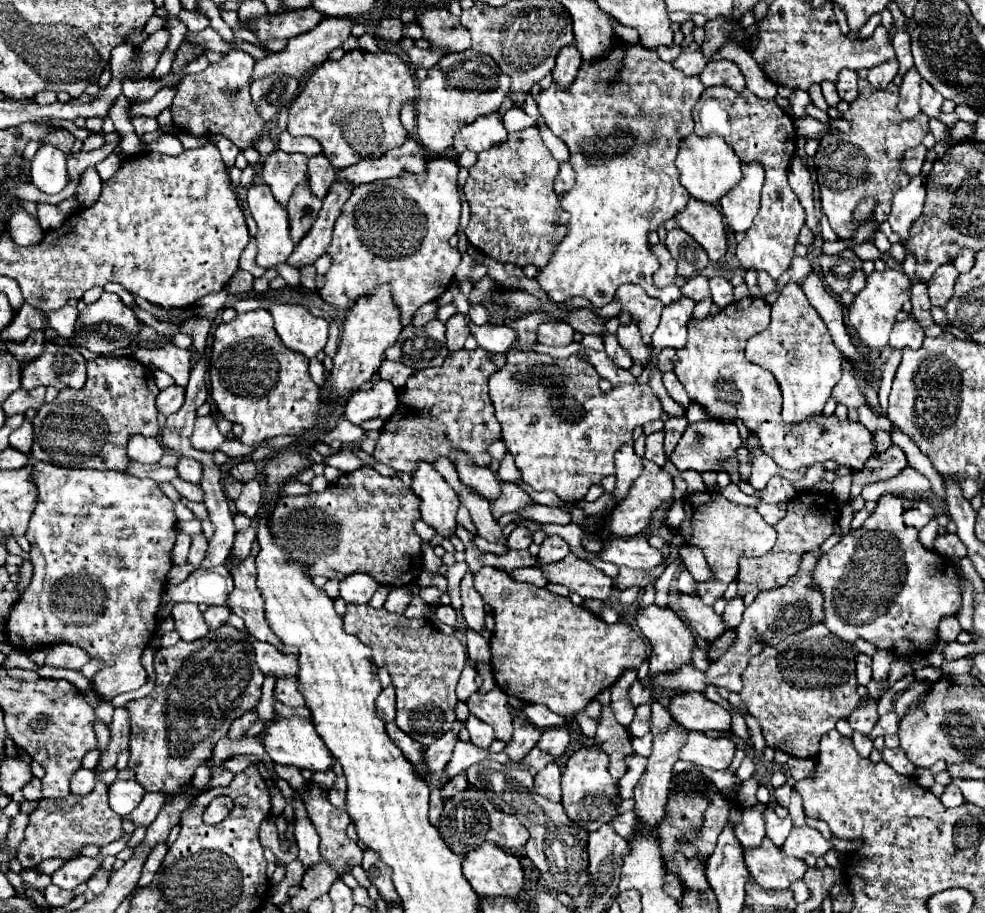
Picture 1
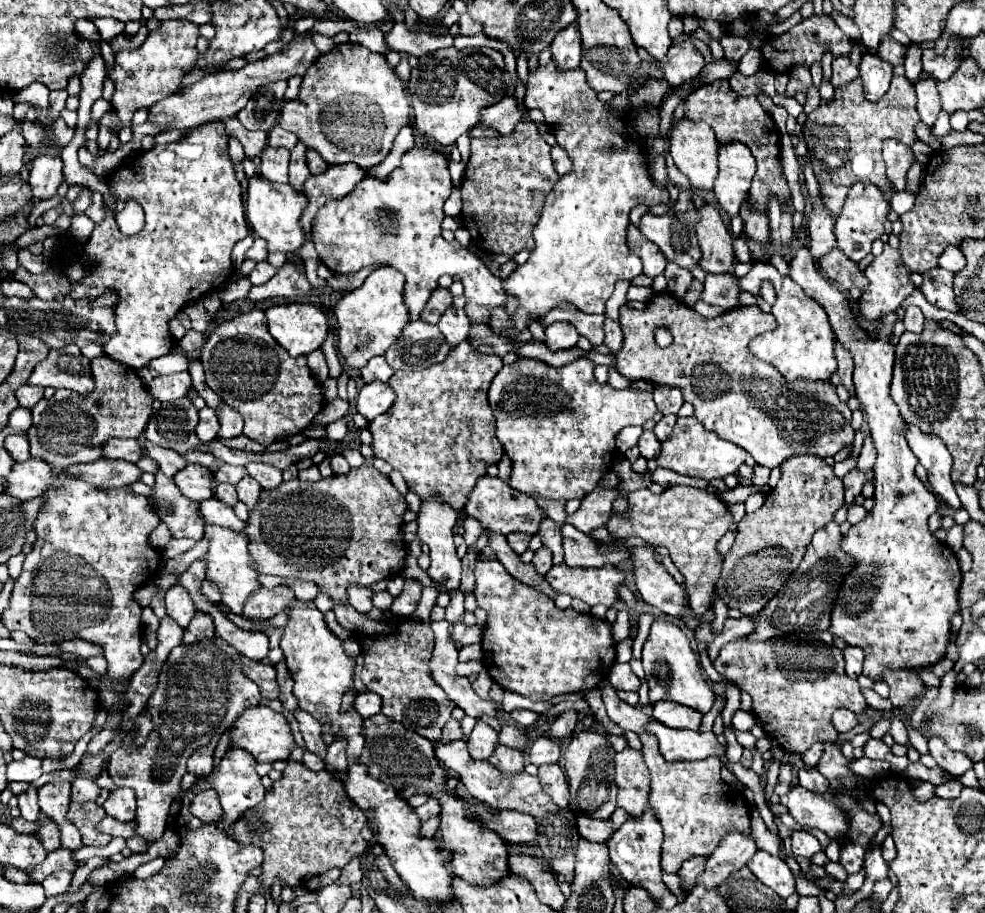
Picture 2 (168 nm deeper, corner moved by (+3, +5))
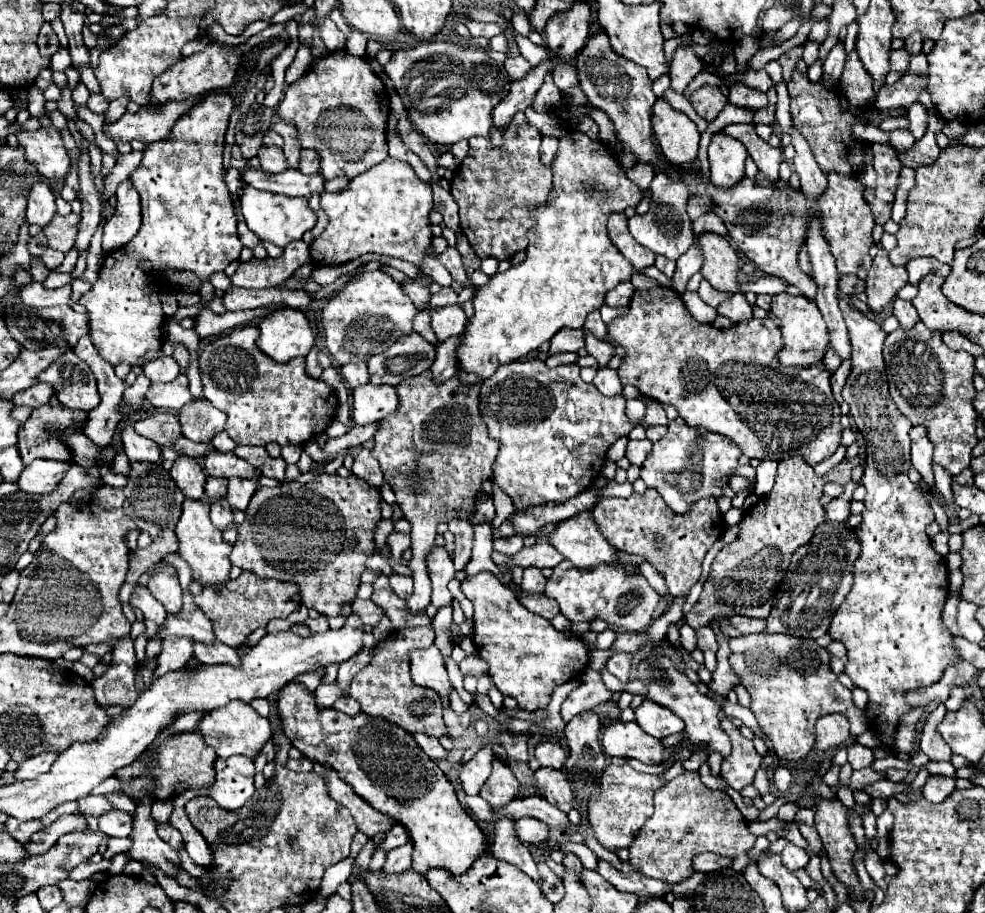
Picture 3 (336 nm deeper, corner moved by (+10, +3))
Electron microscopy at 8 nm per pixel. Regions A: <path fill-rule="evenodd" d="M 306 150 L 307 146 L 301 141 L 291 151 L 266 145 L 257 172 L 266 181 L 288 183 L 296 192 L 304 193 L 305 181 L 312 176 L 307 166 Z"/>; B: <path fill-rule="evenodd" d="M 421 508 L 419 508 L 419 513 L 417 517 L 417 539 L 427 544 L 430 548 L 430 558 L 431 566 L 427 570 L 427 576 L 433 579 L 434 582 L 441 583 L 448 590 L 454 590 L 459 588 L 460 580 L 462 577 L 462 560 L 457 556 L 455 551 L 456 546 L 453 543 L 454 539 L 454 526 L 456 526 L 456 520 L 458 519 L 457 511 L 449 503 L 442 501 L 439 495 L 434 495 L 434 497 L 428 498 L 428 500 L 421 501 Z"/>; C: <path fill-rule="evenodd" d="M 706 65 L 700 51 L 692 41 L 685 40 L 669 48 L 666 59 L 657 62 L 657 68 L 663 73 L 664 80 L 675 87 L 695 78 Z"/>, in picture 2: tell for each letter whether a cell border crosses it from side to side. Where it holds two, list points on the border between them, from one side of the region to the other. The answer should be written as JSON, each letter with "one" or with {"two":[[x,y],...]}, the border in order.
{"A":{"two":[[290,151],[287,167],[288,182]]},"B":"one","C":"one"}

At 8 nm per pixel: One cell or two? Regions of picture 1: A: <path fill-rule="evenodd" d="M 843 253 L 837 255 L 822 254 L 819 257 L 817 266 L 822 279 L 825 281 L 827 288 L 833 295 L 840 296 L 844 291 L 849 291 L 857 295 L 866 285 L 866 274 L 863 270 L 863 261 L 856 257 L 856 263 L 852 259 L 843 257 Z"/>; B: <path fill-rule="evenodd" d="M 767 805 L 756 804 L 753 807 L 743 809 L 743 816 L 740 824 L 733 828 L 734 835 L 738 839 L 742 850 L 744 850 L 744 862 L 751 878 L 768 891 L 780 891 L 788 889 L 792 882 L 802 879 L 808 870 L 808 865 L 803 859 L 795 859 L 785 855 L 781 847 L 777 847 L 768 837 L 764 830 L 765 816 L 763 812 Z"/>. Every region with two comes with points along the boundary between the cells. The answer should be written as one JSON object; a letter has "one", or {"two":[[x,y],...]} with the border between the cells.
{"A":"one","B":{"two":[[765,835],[758,846],[745,852]]}}

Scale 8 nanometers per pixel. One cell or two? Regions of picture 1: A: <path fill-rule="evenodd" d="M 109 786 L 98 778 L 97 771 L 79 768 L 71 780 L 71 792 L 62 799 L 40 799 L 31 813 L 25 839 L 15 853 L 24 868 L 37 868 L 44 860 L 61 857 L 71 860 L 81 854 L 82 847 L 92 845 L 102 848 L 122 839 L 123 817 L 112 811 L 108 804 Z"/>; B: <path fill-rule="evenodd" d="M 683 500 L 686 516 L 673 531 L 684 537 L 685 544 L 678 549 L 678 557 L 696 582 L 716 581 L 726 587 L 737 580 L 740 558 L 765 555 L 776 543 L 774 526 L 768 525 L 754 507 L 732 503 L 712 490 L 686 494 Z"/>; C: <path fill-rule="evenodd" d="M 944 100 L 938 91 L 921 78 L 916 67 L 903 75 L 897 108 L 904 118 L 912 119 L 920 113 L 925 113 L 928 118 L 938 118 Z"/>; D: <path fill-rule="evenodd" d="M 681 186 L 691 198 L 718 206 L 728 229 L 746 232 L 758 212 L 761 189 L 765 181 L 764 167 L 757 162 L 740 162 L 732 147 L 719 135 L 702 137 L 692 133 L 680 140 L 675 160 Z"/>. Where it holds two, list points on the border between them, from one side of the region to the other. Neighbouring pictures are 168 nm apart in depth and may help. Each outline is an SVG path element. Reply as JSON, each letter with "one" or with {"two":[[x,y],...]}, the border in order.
{"A":{"two":[[97,777],[92,789],[86,794],[73,794],[71,791]]},"B":{"two":[[685,544],[695,545],[700,550],[713,580]]},"C":{"two":[[923,80],[920,83],[918,100],[921,112]]},"D":{"two":[[741,162],[739,181],[718,201],[718,205]]}}

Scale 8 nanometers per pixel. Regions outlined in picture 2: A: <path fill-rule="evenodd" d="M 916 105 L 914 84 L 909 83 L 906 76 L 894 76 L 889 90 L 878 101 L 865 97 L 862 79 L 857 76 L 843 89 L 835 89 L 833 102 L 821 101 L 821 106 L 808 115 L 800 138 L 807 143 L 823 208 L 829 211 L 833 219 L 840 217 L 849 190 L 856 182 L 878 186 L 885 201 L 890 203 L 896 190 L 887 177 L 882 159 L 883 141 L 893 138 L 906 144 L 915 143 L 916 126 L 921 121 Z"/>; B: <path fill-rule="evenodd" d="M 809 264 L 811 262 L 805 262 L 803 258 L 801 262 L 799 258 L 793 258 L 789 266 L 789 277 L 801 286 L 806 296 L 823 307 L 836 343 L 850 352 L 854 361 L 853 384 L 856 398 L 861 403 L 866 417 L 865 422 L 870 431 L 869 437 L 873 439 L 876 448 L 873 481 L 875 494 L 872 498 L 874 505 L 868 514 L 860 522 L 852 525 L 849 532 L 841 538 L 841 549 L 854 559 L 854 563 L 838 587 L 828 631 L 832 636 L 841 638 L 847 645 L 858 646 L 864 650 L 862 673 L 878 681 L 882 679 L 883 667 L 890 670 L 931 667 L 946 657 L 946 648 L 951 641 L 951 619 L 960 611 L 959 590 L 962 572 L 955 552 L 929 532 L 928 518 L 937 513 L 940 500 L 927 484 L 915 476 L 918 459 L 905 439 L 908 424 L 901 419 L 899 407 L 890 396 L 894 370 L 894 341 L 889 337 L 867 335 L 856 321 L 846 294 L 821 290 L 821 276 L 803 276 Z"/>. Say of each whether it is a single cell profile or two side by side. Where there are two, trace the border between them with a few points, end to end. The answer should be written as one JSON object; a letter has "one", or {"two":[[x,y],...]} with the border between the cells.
{"A":"one","B":"one"}

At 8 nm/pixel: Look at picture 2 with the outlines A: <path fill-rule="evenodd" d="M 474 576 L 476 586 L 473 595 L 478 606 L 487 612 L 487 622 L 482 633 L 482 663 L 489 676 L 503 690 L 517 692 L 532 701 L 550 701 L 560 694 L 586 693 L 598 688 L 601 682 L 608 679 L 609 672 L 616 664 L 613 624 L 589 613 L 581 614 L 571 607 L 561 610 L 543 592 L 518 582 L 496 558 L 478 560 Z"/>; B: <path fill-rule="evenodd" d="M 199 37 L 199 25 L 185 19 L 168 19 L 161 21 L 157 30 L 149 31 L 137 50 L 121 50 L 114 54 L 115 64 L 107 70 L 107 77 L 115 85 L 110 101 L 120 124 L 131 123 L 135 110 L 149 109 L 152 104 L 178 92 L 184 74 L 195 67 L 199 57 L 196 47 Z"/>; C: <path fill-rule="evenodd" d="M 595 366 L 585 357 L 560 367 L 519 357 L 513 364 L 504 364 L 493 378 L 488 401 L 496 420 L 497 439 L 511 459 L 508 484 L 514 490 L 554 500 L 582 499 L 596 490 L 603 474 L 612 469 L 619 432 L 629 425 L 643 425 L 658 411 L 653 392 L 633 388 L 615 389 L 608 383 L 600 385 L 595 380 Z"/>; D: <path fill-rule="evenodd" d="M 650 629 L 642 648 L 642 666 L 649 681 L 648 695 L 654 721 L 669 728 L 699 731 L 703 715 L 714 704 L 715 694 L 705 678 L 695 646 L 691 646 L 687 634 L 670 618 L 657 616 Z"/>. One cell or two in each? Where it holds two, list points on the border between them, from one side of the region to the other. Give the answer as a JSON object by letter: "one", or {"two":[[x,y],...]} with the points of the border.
{"A":"one","B":"one","C":"one","D":{"two":[[651,704],[665,699],[677,701],[690,708],[698,709],[703,714]]}}

